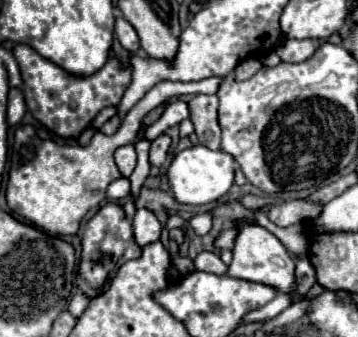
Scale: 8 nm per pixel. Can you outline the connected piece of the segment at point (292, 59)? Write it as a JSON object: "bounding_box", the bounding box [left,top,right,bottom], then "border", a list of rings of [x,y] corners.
{"bounding_box":[274,39,318,63],"border":[[[286,39],[274,51],[286,63],[300,63],[300,61],[306,61],[316,51],[316,47],[318,43],[314,39],[302,39],[302,41]]]}

